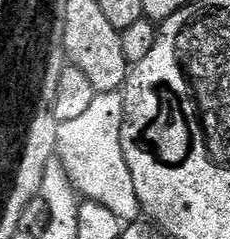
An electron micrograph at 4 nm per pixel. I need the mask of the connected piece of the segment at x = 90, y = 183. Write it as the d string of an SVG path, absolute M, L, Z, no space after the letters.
M101 92L78 118L60 124L57 130L55 156L65 166L71 184L84 201L105 206L120 222L140 219L137 190L133 190L133 174L125 166L121 150L121 122L123 121L123 93Z

